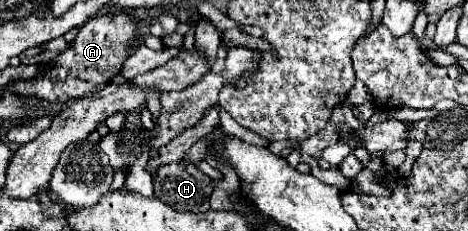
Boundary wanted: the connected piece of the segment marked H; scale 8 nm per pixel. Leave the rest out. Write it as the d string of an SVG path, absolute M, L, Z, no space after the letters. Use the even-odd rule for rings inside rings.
M178 161L162 165L154 175L154 197L174 207L176 211L190 213L208 211L210 193L212 179L204 175L194 163Z

